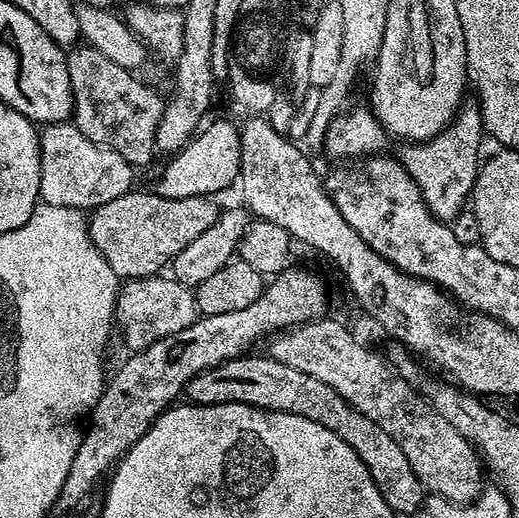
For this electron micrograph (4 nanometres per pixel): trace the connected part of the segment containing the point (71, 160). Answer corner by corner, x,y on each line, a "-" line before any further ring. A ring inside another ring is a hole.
71,121
53,122
39,131
40,196
52,206
68,206
81,212
91,211
133,189
134,167
118,152
94,144

